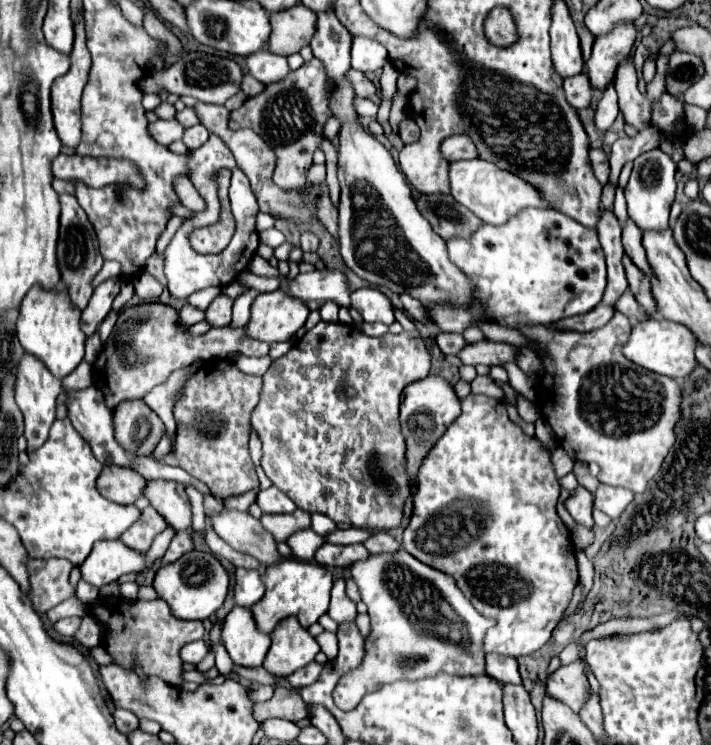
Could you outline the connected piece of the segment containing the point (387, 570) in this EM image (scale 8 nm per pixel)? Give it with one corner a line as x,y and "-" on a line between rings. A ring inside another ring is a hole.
400,548
394,554
390,552
372,554
366,560
352,564
350,576
358,586
362,602
368,606
372,632
370,632
370,638
366,640
366,658
362,666
348,672
334,688
334,702
340,710
348,712
356,708
356,704
360,704
364,694
376,690
380,684
386,684
386,682
418,680
424,676
434,676
436,672
448,672
448,674
460,674
460,676
486,672
482,638
488,632
488,628
494,624
494,620
484,618
480,612
472,608
466,596
460,594
452,576
422,564
412,554
404,552
404,548

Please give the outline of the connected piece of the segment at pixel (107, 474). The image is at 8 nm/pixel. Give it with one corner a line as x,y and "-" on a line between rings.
104,468
98,480
100,494
118,504
134,504
144,496
148,480
132,468

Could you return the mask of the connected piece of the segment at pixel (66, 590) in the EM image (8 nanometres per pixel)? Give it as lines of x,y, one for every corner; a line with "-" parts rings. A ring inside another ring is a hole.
32,560
28,562
30,570
30,598
36,606
38,614
46,614
50,608
58,606
62,600
74,596
74,588
70,586
68,578
70,572
66,570
66,560

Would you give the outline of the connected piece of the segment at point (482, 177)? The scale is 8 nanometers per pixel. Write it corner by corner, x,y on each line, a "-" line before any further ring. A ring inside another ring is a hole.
480,158
458,160
458,162
450,164
448,174
450,174
450,194
454,196
454,200
464,204
466,208
470,208
482,222
496,226
496,224
504,224
510,216
514,216
522,208
528,208
528,206
538,206
538,208
546,206
548,208
546,200
542,200
540,192
534,186
530,186
522,178
498,168
492,162
486,162

